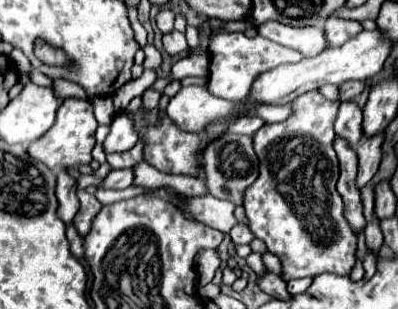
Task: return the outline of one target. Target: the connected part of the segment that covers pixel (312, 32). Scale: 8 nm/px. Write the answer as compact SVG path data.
M265 21L257 27L257 33L279 45L297 49L303 57L315 57L327 47L327 43L323 43L323 29L319 27L291 27L277 21Z

